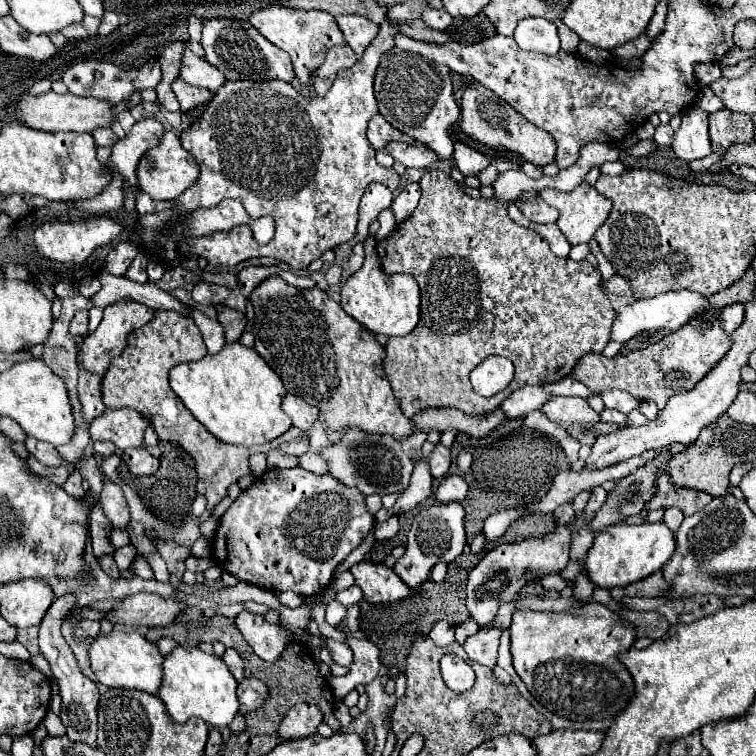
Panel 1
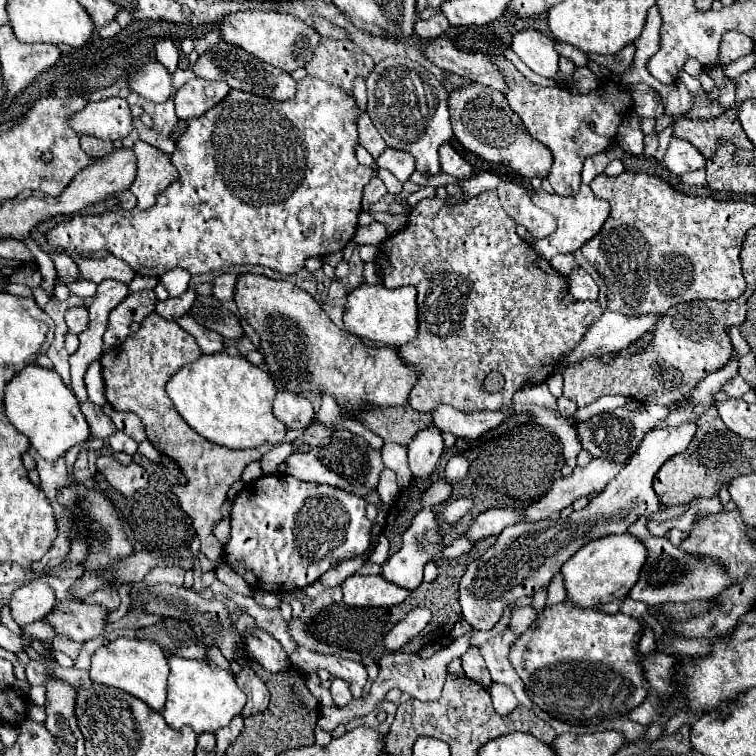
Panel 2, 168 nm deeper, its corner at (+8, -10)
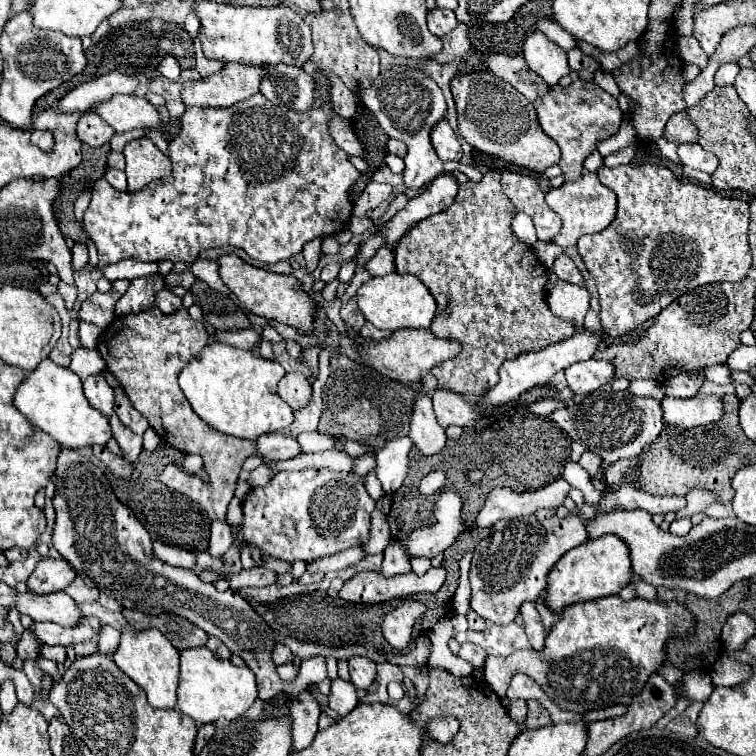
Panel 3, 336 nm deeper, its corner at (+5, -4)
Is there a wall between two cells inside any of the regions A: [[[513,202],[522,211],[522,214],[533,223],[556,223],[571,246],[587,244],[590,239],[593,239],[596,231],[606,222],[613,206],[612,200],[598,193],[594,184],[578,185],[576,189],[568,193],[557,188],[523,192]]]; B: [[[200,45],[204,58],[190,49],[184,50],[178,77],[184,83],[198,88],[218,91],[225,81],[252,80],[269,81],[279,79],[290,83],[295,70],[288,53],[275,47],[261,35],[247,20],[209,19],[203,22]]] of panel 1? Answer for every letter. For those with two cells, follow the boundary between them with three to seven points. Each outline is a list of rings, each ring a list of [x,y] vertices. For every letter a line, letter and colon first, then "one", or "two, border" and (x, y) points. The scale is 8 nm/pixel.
A: two, border (538, 191), (538, 194), (558, 211), (556, 223)
B: two, border (203, 59), (209, 62), (226, 80)

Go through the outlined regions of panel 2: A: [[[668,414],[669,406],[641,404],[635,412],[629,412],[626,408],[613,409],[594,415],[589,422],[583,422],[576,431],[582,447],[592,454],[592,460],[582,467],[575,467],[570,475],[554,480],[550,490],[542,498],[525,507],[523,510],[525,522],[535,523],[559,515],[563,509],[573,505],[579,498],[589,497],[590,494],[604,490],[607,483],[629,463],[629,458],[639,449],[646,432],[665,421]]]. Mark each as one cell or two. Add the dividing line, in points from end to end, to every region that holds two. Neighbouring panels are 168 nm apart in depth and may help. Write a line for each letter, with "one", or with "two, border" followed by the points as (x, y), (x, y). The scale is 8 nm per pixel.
A: two, border (592, 458), (601, 456), (619, 460), (628, 459)

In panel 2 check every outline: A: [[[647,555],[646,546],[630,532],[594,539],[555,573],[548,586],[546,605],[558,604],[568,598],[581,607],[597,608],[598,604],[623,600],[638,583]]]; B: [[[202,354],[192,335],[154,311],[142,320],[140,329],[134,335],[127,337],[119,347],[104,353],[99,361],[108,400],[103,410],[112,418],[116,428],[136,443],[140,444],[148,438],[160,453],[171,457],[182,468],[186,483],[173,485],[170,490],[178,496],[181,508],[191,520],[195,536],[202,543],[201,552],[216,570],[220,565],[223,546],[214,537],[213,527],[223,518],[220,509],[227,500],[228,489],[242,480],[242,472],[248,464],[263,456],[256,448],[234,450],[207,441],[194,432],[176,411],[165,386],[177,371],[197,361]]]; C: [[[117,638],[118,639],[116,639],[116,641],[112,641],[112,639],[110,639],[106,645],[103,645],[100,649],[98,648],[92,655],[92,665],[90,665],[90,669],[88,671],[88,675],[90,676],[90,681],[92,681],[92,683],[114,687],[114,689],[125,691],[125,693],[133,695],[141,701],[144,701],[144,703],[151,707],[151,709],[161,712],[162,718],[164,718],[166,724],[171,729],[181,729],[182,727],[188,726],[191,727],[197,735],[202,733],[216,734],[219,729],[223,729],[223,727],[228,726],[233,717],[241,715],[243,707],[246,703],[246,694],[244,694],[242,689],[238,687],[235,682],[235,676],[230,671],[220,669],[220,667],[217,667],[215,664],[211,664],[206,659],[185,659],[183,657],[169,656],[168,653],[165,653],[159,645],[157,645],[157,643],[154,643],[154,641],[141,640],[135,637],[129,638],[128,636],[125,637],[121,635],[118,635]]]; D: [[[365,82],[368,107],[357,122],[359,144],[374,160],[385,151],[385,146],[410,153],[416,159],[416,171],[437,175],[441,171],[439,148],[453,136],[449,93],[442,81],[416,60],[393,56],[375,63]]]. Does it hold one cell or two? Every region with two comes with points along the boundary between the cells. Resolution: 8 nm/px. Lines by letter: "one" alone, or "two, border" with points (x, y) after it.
A: two, border (561, 570), (564, 584), (567, 597)
B: two, border (106, 404), (116, 411), (133, 412), (144, 426), (147, 437)
C: two, border (168, 655), (166, 657), (168, 666), (166, 696), (161, 712)
D: two, border (365, 113), (376, 129), (385, 145)

